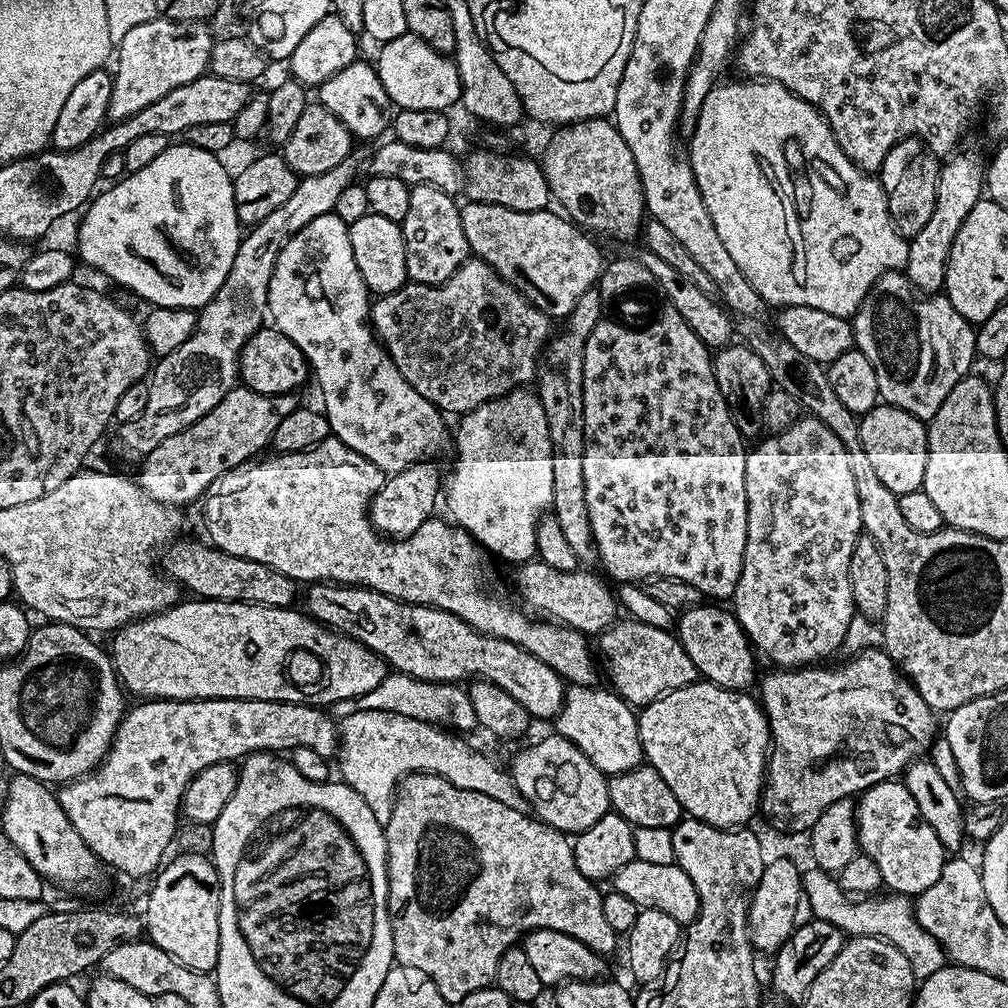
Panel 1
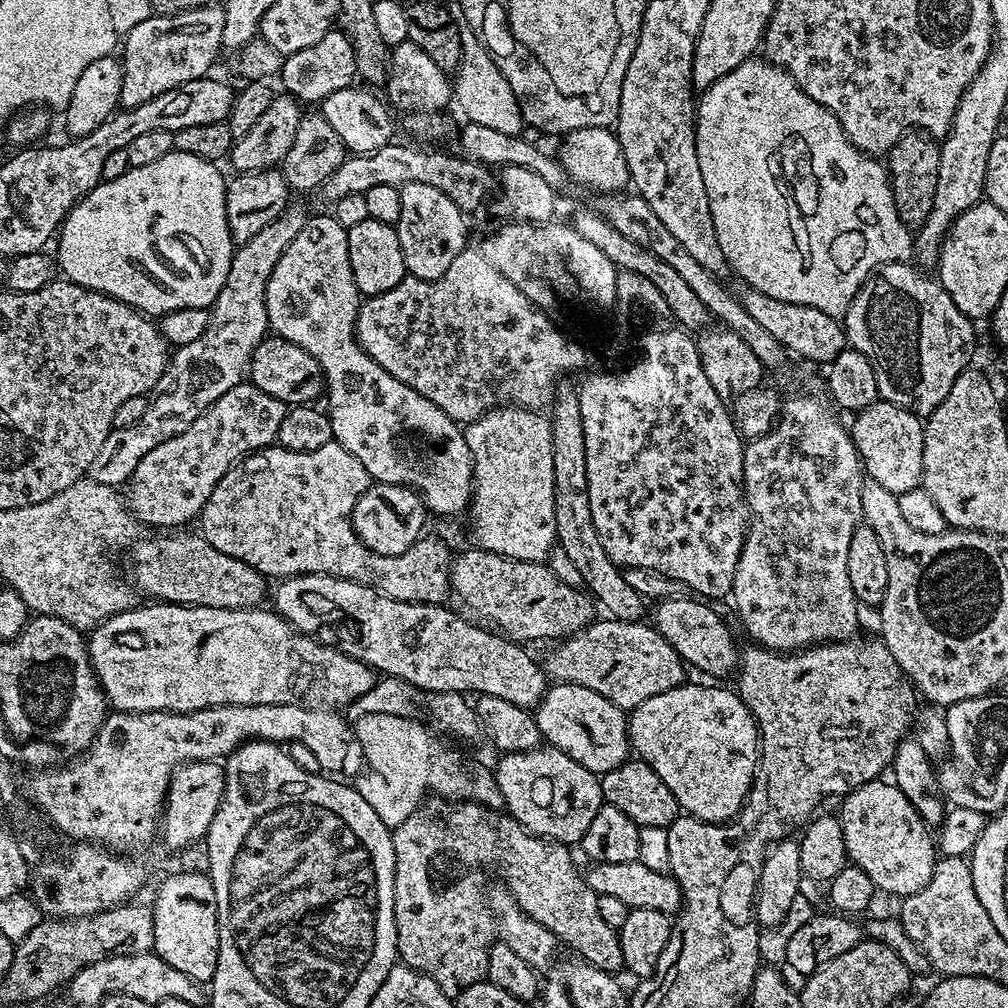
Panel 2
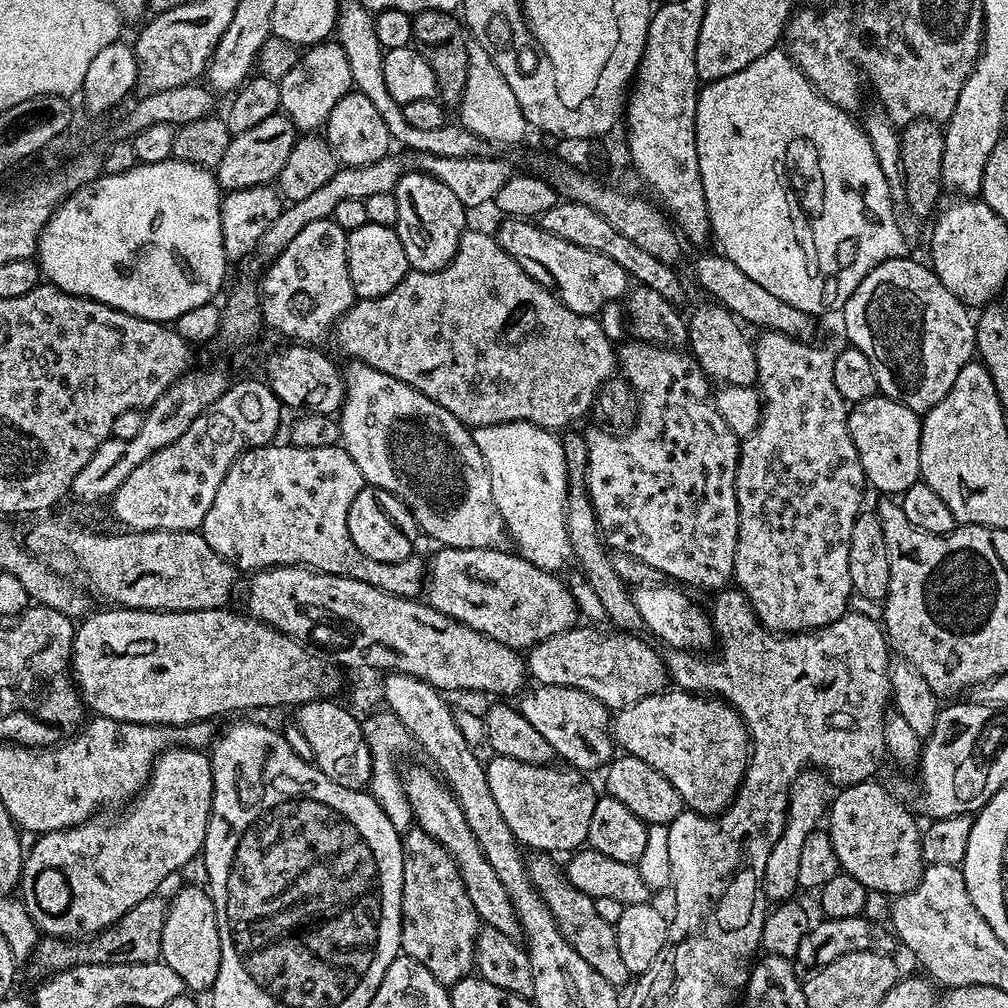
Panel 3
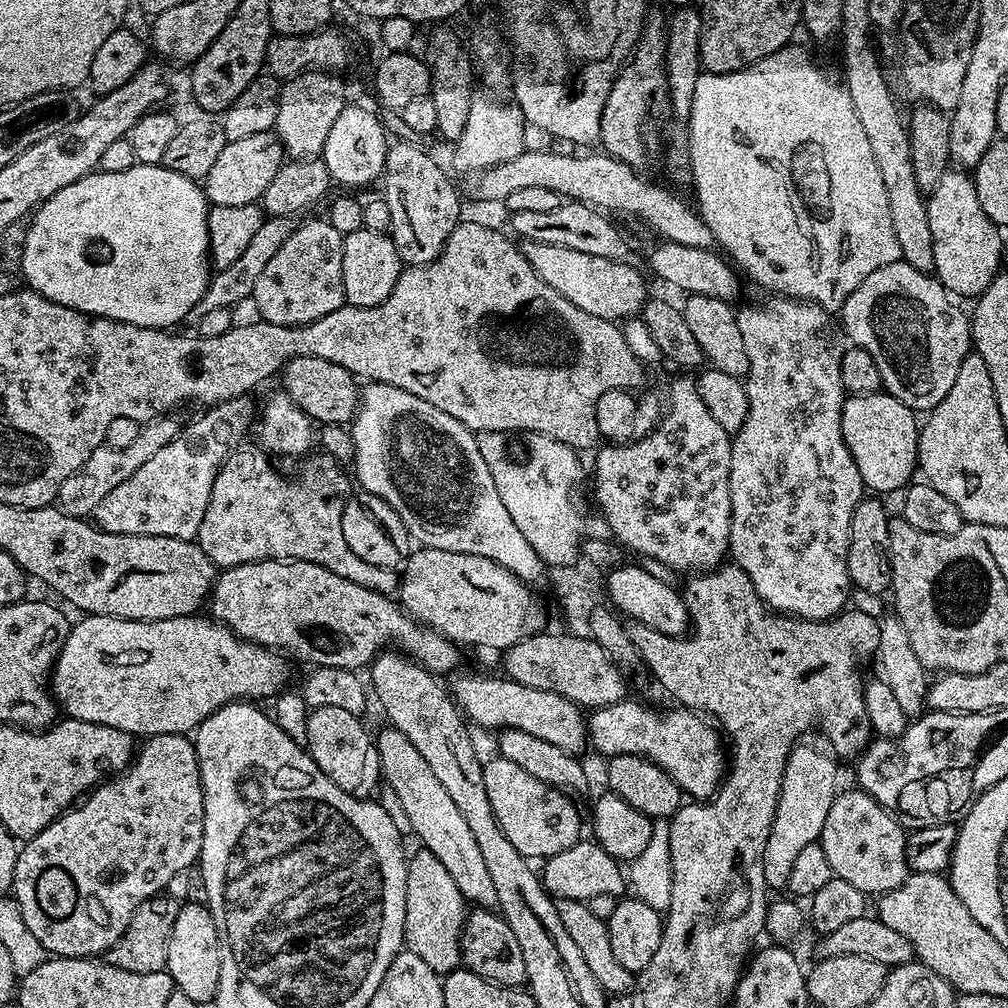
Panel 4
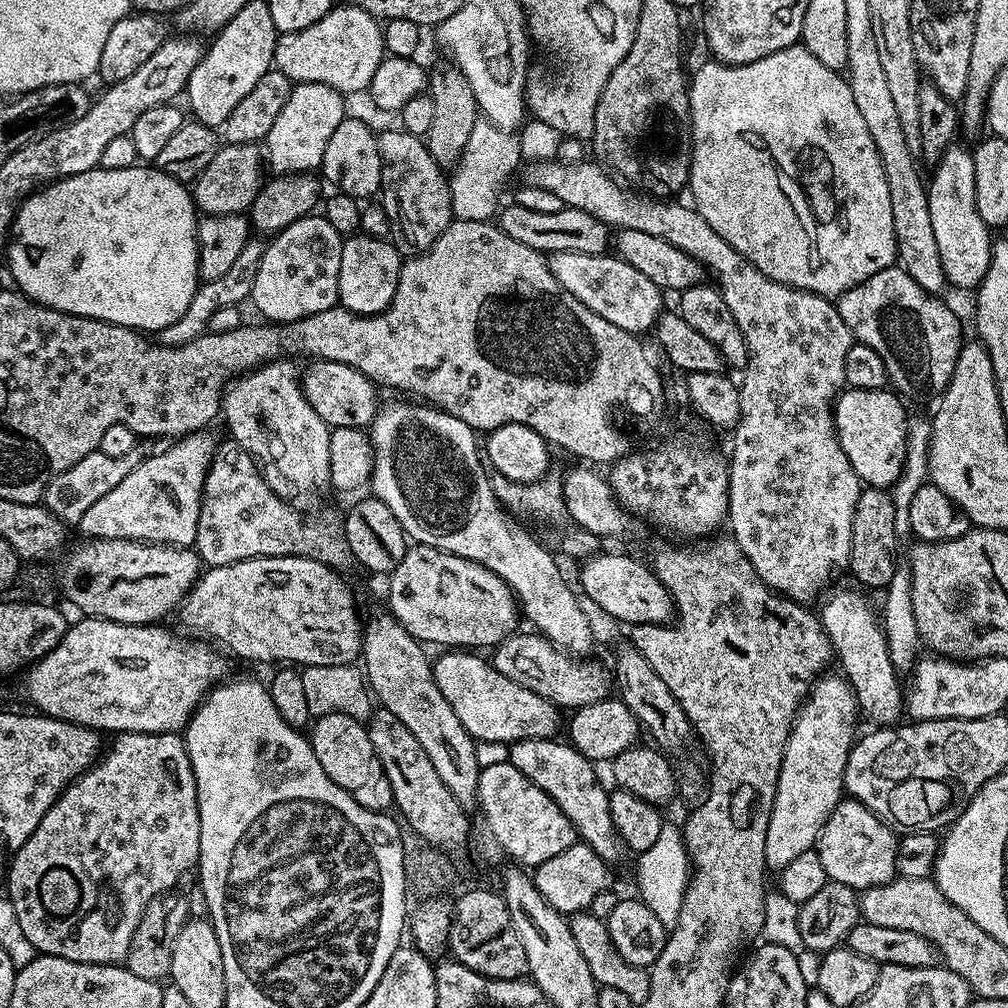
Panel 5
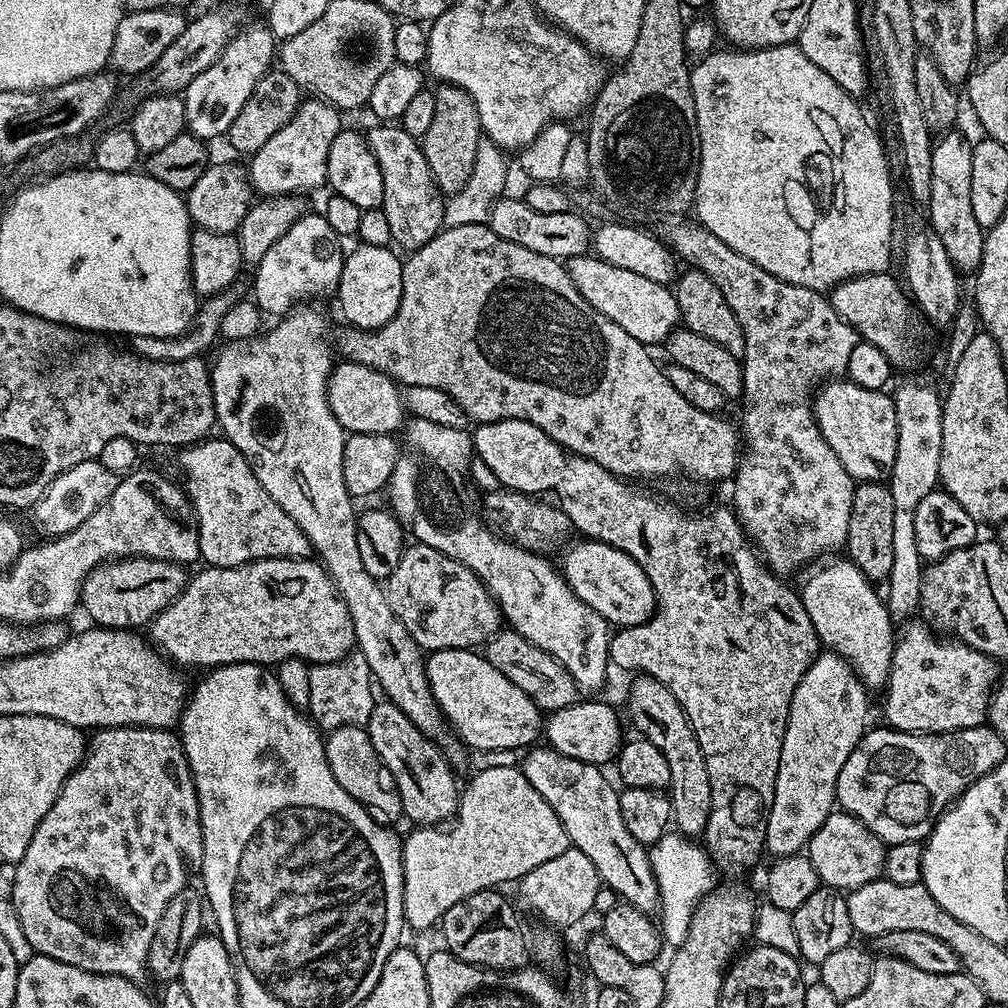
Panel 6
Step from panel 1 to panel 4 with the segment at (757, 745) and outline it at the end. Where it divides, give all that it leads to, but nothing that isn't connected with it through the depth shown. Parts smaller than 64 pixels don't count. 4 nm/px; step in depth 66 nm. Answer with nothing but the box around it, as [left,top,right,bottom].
[587,698,726,802]

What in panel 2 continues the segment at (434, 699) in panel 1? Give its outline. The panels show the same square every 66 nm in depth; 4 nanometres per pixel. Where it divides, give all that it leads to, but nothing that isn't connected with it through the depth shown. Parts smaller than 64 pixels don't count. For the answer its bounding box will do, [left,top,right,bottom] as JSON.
[346,676,482,740]

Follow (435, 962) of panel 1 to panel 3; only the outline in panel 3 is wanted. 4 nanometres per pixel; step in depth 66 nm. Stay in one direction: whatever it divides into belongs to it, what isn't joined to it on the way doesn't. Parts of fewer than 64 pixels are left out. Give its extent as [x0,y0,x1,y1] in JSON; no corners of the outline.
[400,826,630,986]

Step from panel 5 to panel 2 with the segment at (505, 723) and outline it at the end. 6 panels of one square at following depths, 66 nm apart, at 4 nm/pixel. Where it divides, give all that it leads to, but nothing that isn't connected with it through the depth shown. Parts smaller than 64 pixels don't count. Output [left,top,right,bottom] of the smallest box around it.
[534,683,629,774]

